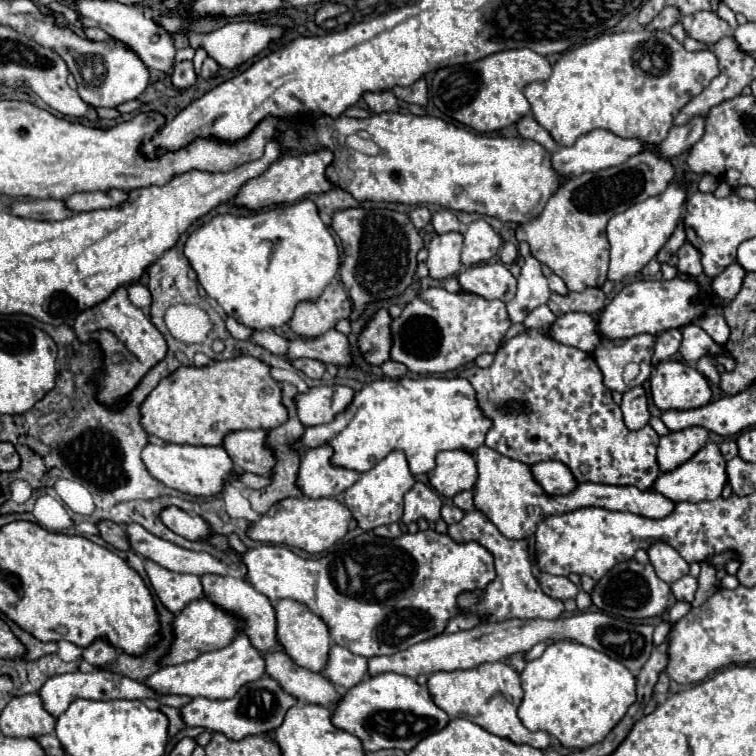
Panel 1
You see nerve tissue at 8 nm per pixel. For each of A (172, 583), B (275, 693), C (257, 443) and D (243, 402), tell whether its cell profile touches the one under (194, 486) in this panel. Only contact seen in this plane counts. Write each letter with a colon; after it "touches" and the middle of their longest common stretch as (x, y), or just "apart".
A: apart
B: apart
C: touches (229, 457)
D: touches (191, 444)

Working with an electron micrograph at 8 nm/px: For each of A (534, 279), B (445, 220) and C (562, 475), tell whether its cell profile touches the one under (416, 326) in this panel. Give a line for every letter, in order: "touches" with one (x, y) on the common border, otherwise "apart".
A: touches (507, 313)
B: apart
C: apart

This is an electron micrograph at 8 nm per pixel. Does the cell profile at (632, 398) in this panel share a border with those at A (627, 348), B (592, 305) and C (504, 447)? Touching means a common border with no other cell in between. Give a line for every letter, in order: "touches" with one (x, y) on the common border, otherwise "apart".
A: touches (632, 387)
B: apart
C: touches (626, 425)

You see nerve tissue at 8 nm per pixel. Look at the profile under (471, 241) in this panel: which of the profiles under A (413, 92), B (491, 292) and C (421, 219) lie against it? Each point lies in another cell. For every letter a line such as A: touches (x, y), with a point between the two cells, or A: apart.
A: apart
B: touches (478, 263)
C: apart

